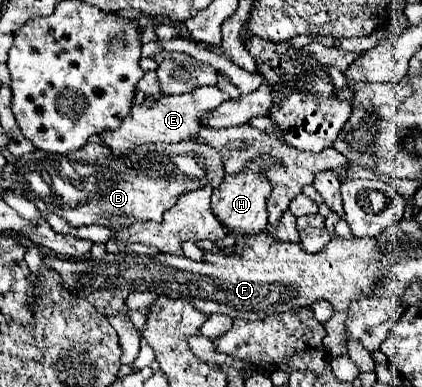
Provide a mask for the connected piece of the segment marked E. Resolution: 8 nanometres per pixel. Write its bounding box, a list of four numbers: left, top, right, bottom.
[102,87,228,157]

